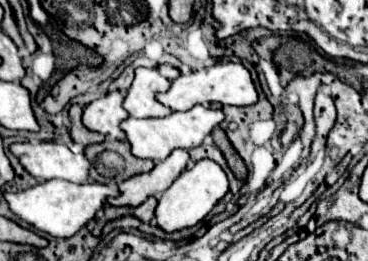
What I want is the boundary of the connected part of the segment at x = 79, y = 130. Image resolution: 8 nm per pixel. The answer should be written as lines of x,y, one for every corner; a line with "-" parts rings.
71,105
69,107
69,117
71,117
71,139
75,143
81,145
91,145
91,143
103,143
105,137
101,133
89,131
83,123
81,123
81,107
79,105

